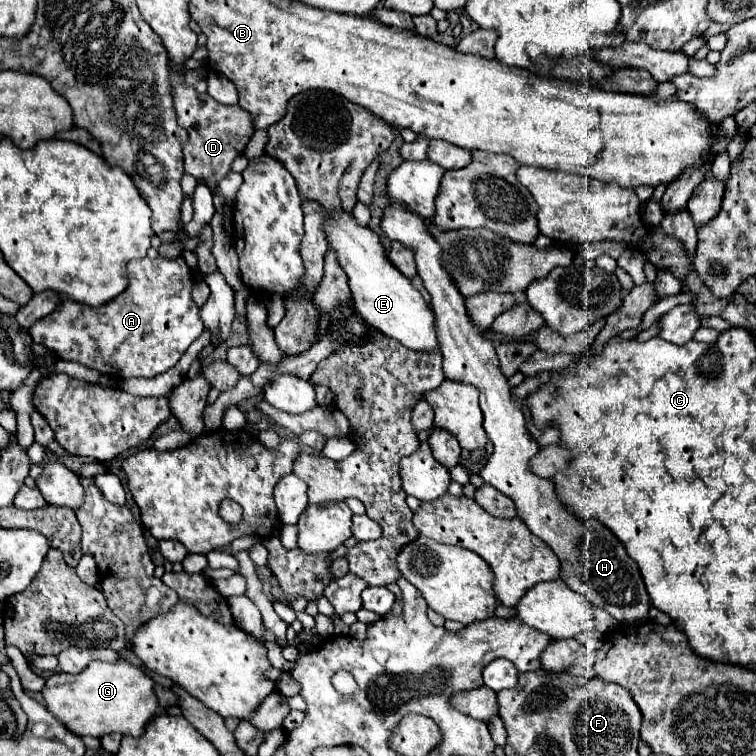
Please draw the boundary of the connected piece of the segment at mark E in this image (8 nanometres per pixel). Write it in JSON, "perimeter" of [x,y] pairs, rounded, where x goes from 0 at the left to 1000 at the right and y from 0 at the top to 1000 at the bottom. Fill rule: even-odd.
{"perimeter":[[[431,280],[431,315],[434,323],[444,331],[447,347],[460,362],[460,376],[466,384],[466,394],[476,418],[511,442],[513,447],[526,450],[532,458],[548,466],[574,466],[582,463],[582,452],[574,434],[574,410],[558,389],[545,378],[534,362],[529,362],[519,347],[513,347],[508,325],[503,323],[500,312],[481,299],[474,299],[466,283]]]}

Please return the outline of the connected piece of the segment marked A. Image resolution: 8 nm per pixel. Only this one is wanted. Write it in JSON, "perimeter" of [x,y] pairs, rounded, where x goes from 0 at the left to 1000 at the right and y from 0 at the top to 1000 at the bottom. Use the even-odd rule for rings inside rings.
{"perimeter":[[[185,341],[169,347],[169,381],[138,405],[111,405],[95,397],[82,397],[74,413],[48,426],[37,439],[48,455],[61,458],[79,476],[95,476],[135,495],[156,495],[161,500],[172,497],[209,497],[235,481],[246,460],[270,439],[265,426],[262,405],[254,399],[257,365],[243,341]]]}

